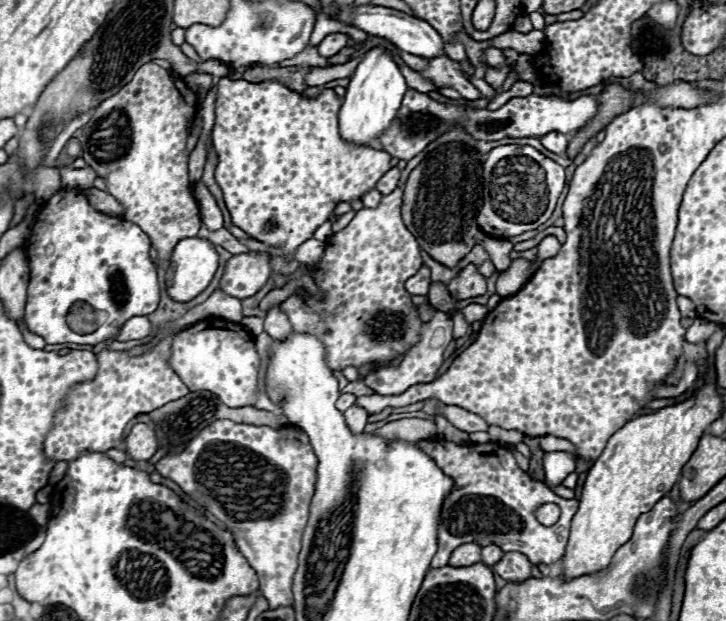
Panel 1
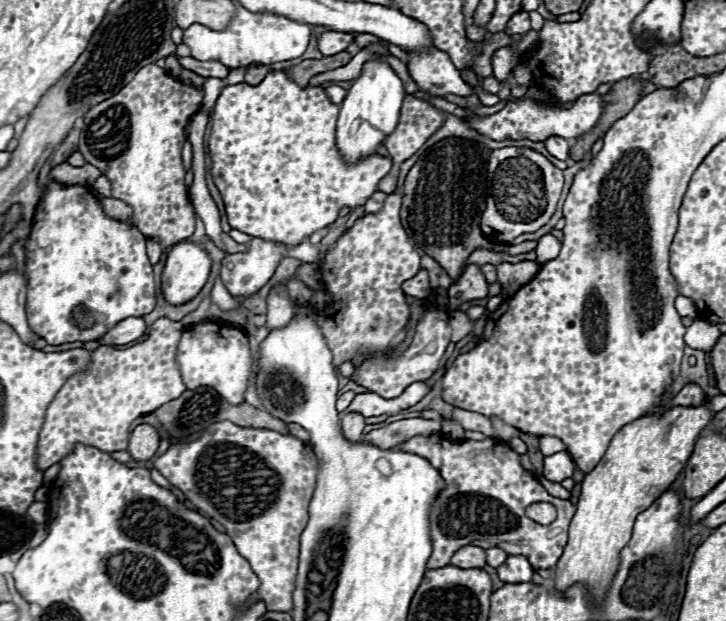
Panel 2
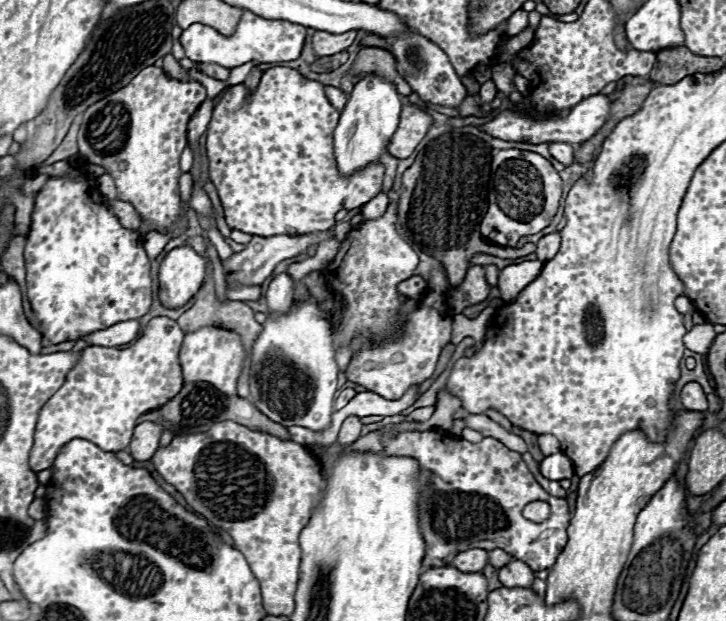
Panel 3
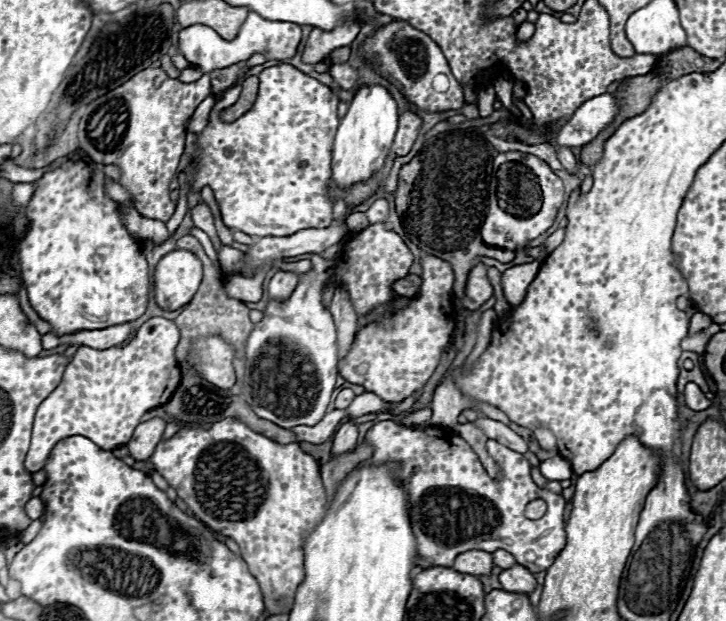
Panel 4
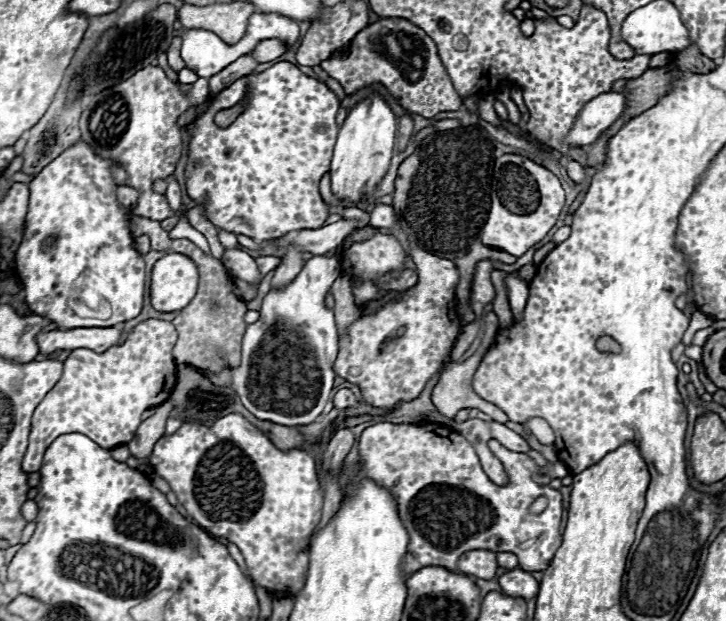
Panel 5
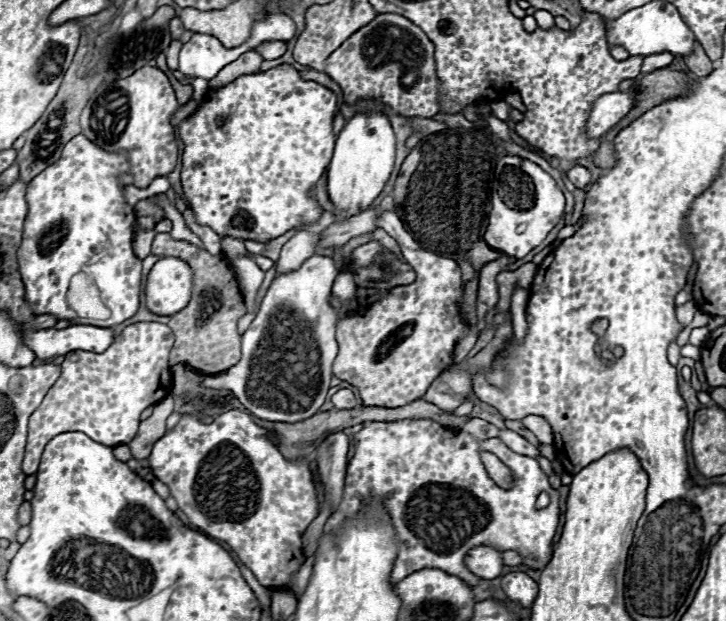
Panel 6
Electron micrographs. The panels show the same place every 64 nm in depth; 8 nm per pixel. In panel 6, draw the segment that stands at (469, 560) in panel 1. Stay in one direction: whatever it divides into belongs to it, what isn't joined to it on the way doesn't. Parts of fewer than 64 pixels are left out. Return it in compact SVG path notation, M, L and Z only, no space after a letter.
M490 546L472 548L466 554L464 564L472 574L478 574L478 578L484 578L484 580L498 578L502 572L502 566L504 566L502 564L502 552L490 548Z

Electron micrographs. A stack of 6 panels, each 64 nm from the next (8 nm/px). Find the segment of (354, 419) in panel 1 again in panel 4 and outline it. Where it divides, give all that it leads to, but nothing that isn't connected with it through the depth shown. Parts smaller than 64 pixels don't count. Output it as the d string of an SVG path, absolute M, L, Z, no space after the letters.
M344 422L334 436L332 454L338 456L344 454L346 450L352 450L356 446L356 440L358 440L358 426L354 422Z

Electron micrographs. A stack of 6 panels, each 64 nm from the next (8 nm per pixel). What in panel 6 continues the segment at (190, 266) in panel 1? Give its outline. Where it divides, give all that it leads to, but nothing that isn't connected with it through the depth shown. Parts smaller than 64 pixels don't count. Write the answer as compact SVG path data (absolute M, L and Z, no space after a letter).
M174 256L160 258L146 280L146 306L160 316L186 308L192 296L192 268Z

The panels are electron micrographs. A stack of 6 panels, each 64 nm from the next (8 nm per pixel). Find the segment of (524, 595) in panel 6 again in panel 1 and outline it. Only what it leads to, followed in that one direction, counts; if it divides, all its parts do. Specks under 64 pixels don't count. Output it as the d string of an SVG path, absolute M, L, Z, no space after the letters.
M506 552L504 558L498 564L494 564L496 574L500 574L510 582L530 578L530 568L532 568L532 562L520 552Z

